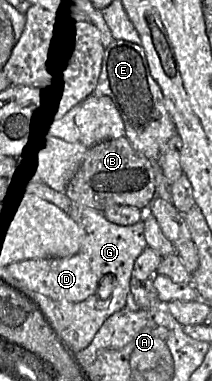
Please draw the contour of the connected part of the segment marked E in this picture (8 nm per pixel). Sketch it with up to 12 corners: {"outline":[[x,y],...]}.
{"outline":[[141,45],[105,48],[93,95],[158,162],[176,129]]}

